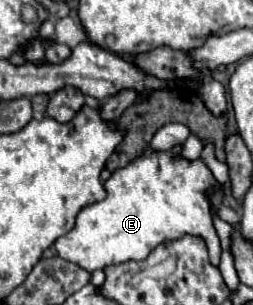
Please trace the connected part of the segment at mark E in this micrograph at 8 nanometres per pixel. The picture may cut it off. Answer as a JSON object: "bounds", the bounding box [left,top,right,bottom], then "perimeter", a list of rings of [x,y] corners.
{"bounds":[53,147,221,271],"perimeter":[[[175,147],[165,153],[145,151],[145,155],[135,159],[131,165],[113,171],[112,176],[104,182],[107,192],[105,199],[101,203],[83,207],[77,213],[73,229],[53,243],[57,255],[65,261],[77,263],[79,267],[83,267],[87,271],[95,271],[95,269],[105,269],[107,265],[123,263],[123,261],[131,261],[131,259],[141,261],[163,241],[179,239],[183,235],[199,235],[205,239],[210,262],[215,267],[219,267],[221,243],[219,243],[217,231],[213,227],[211,213],[207,213],[207,197],[203,195],[205,189],[213,191],[213,187],[219,187],[219,183],[215,181],[213,173],[207,169],[207,165],[201,159],[187,161],[183,157],[175,157],[175,151],[179,151],[179,149],[181,147]]]}

